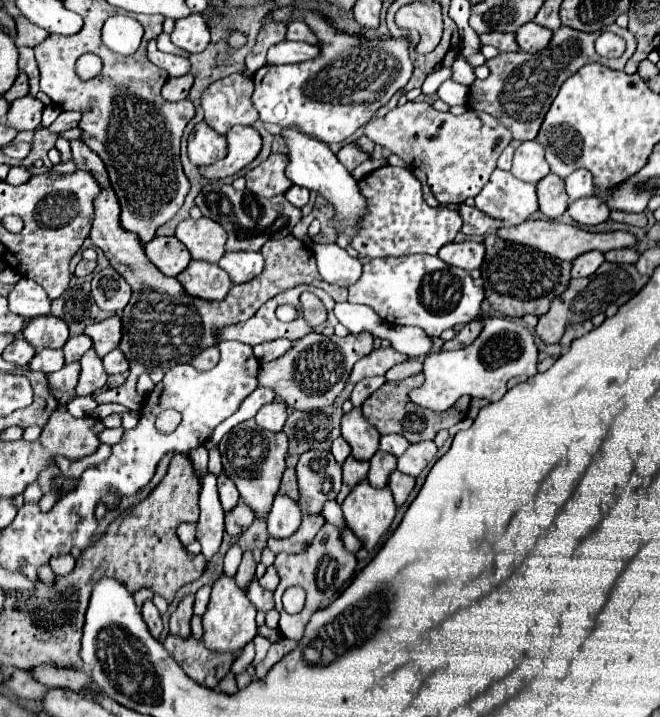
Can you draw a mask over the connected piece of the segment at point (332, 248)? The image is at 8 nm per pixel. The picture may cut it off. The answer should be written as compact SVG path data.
M312 244L320 276L336 286L352 286L362 274L362 262L338 244Z

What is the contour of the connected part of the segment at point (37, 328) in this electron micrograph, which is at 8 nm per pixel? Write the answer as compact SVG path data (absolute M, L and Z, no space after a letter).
M52 314L32 318L24 326L22 336L36 350L40 350L40 348L62 348L66 344L66 340L70 338L66 322L56 318L56 316L52 316Z

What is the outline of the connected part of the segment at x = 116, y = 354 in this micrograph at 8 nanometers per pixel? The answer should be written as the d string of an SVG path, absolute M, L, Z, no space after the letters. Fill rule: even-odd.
M118 348L108 352L102 360L104 360L104 368L108 374L120 374L120 372L128 370L128 360L122 356L122 352Z

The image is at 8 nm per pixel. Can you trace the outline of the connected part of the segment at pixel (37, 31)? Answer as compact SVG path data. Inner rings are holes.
M16 16L14 20L16 20L16 32L18 32L16 40L14 40L16 46L30 46L30 48L34 48L36 44L40 44L48 36L48 32L44 32L44 28L28 22L24 16Z

